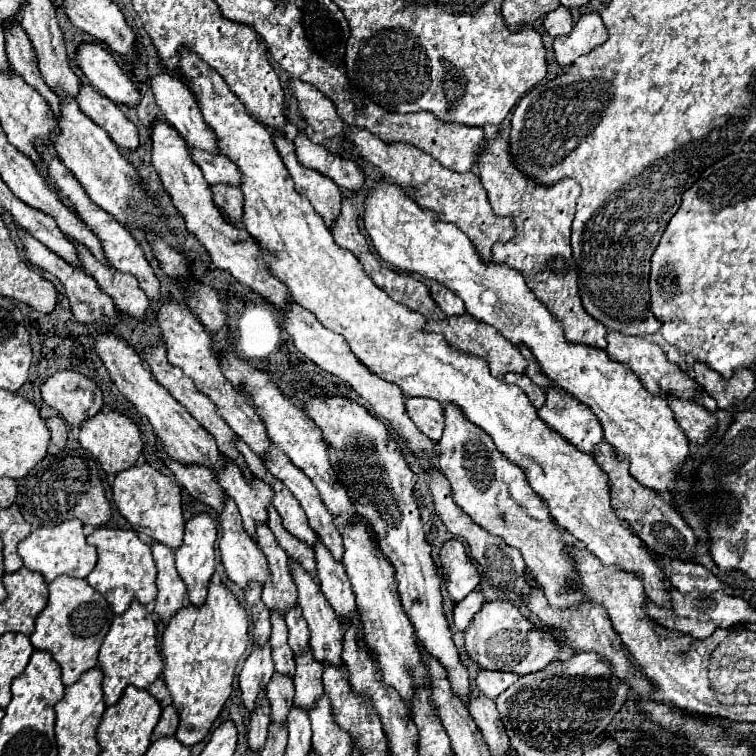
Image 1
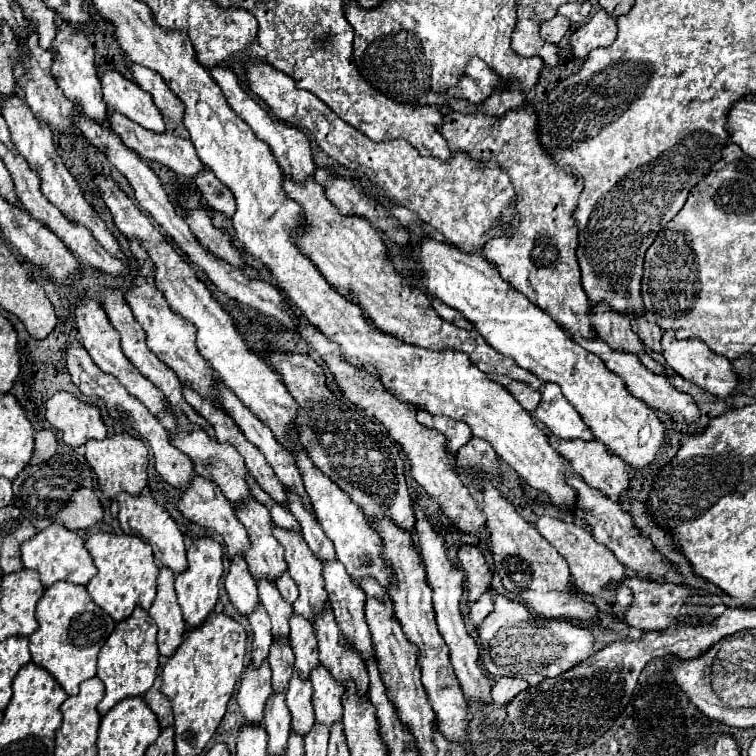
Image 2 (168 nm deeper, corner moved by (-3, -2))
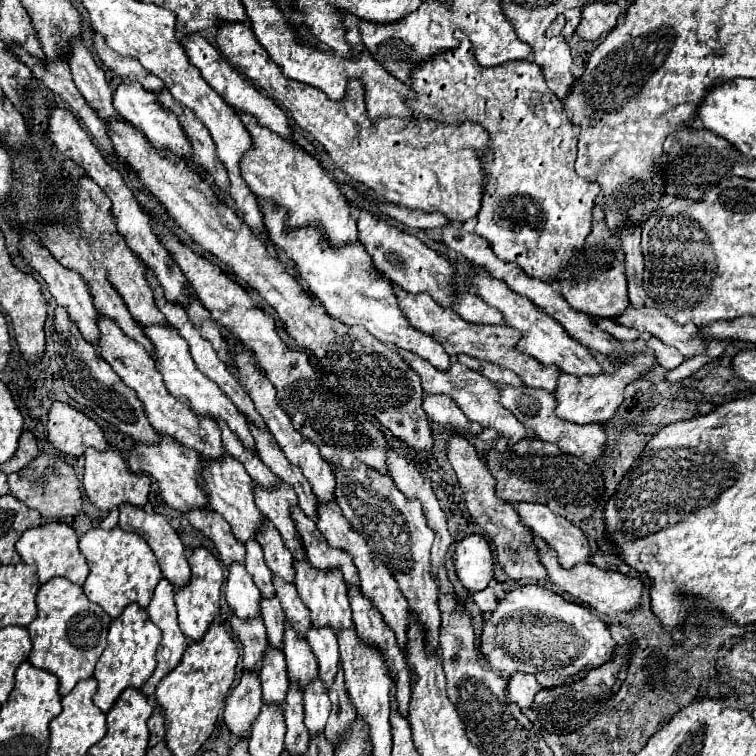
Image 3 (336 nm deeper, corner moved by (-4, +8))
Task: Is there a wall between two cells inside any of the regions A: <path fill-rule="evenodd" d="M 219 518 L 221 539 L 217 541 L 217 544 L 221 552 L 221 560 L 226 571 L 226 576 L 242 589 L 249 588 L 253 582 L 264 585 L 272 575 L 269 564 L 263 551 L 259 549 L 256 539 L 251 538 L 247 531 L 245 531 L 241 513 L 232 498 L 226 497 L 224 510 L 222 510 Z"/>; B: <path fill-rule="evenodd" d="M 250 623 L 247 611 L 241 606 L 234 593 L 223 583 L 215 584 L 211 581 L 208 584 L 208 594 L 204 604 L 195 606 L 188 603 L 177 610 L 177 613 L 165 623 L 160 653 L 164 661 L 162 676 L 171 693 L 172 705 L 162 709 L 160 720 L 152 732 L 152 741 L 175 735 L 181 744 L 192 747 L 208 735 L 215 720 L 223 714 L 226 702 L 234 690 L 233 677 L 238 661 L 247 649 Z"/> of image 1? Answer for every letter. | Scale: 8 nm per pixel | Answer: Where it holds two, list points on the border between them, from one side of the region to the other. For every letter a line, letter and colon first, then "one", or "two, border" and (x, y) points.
A: one
B: two, border (172, 704), (178, 713), (179, 719), (175, 734)

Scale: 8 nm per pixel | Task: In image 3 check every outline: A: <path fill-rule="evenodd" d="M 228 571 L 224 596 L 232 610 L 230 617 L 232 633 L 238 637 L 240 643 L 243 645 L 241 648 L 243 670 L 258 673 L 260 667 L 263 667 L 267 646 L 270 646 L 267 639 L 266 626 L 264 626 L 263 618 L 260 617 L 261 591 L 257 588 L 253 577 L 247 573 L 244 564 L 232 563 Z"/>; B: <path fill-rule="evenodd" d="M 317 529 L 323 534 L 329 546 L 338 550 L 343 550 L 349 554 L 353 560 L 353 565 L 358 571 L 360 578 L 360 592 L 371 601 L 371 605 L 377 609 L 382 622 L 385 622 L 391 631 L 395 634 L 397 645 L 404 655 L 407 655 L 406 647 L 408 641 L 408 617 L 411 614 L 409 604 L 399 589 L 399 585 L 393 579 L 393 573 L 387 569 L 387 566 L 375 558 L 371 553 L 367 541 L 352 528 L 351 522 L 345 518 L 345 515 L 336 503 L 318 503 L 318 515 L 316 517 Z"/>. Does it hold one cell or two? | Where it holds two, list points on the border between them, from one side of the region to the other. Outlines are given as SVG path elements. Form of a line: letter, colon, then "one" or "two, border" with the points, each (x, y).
A: two, border (232, 615), (239, 618), (259, 616)
B: one

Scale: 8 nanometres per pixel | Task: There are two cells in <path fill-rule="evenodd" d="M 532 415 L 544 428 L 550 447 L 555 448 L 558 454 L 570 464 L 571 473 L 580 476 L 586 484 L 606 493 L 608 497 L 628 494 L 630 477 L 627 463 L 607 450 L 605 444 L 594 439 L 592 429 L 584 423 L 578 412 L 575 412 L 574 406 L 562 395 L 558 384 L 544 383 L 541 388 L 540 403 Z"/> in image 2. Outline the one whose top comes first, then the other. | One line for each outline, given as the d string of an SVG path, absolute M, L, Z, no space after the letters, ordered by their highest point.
M544 383L541 400L533 417L544 428L561 440L593 440L592 429L575 412L574 406L562 395L558 384Z
M545 431L546 437L550 447L555 448L560 456L570 464L571 473L580 476L589 484L590 487L600 490L602 493L606 493L608 497L619 497L628 494L629 490L629 473L627 472L627 463L625 463L615 453L607 450L606 445L602 444L599 440L561 440L551 434L550 431Z

